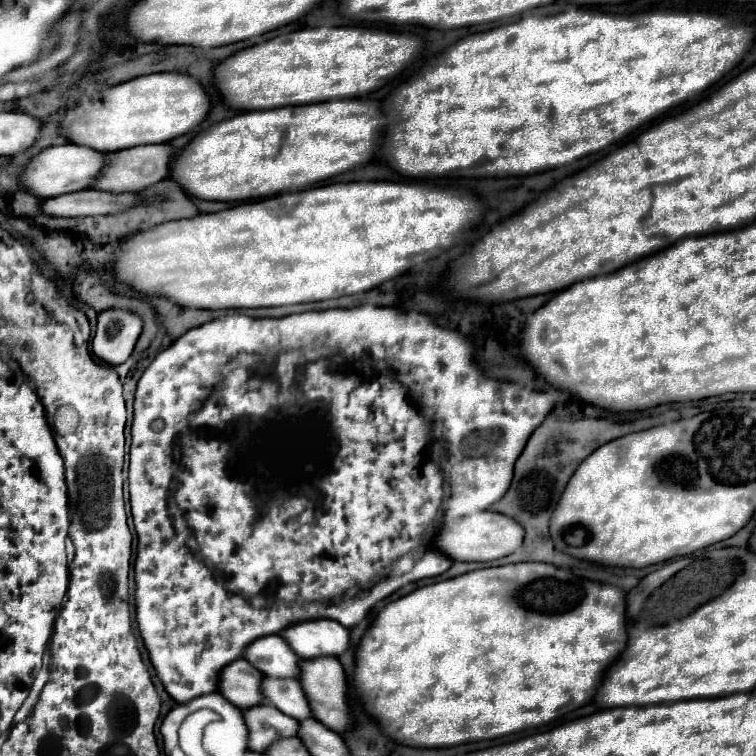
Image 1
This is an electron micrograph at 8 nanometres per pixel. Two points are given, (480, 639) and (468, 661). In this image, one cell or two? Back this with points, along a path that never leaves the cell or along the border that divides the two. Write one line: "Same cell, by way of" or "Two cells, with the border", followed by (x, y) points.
Same cell, by way of (465, 644)

